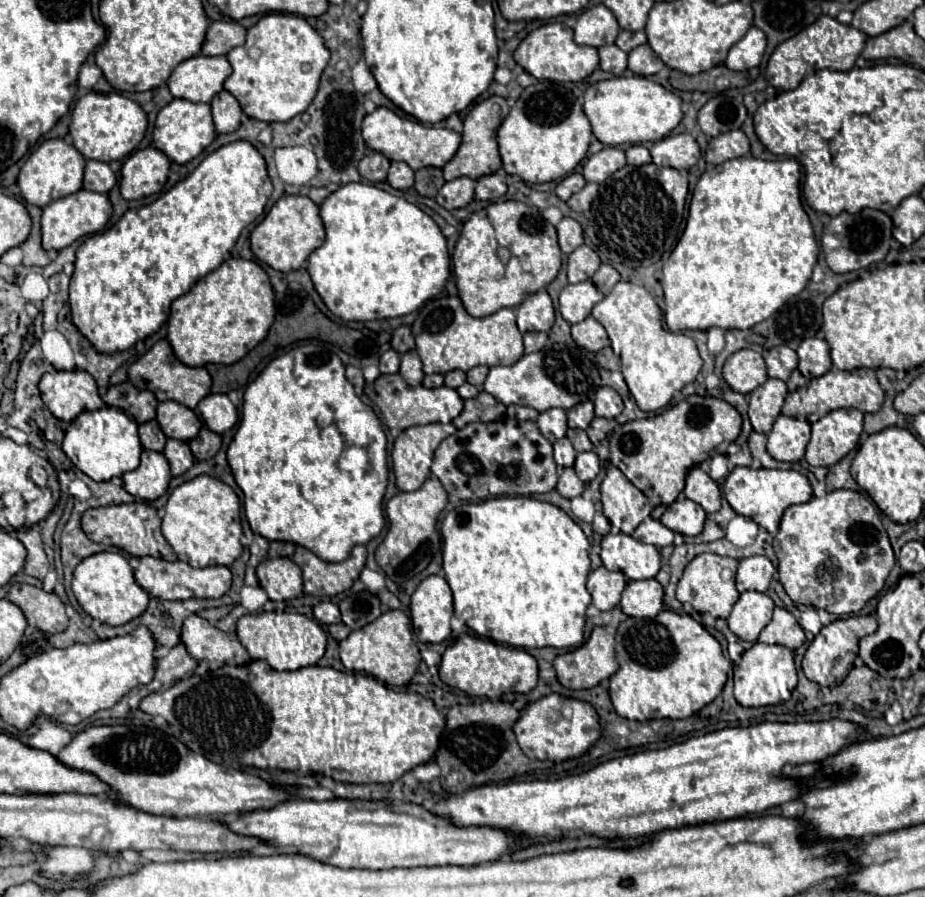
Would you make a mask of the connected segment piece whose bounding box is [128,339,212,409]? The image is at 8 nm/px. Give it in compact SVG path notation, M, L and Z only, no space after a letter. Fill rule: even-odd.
M166 339L154 343L154 347L146 355L142 355L136 363L128 367L128 383L138 389L152 391L158 401L178 401L190 409L194 409L196 403L210 393L212 385L210 375L204 367L188 367L180 363Z

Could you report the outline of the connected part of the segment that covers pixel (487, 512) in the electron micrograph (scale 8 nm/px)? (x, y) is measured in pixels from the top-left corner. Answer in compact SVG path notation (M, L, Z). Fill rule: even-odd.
M494 497L480 503L464 503L446 513L446 517L440 523L440 533L442 533L442 555L444 555L442 569L454 593L454 615L462 619L470 629L474 629L482 637L512 647L578 647L584 641L586 607L592 601L586 589L586 577L590 573L590 557L588 557L590 543L584 531L560 507L546 501L538 501L534 497Z

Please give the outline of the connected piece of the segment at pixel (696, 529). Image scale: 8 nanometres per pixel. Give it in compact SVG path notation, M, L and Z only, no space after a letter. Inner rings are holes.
M680 495L672 505L666 507L660 523L680 535L698 535L704 527L704 519L706 511L698 503Z

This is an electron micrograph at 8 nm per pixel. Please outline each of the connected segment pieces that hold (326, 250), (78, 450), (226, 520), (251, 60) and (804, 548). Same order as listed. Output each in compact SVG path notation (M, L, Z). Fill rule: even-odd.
M346 183L330 193L320 205L320 217L324 221L326 239L308 257L308 273L324 305L344 321L370 321L390 319L416 311L424 301L436 297L448 275L450 257L446 249L446 237L440 227L416 205L404 197L390 195L375 185Z
M116 407L84 411L74 421L70 421L64 435L62 451L90 479L110 481L112 477L120 477L126 471L132 471L138 467L140 453L142 453L142 445L138 439L138 425L132 417L118 411Z
M198 475L176 487L164 507L162 535L176 551L178 559L192 567L232 565L242 553L242 525L238 495L220 479Z
M270 13L250 27L246 43L234 47L226 57L232 65L232 75L224 81L224 89L238 99L248 117L272 123L288 121L306 111L316 95L318 81L330 53L324 47L322 37L306 23L304 17Z
M838 489L824 497L812 497L806 503L790 505L780 521L780 531L774 539L774 553L778 557L780 583L794 603L826 609L834 615L850 615L860 611L868 599L878 595L884 587L888 573L894 567L894 551L888 535L880 523L878 509L874 519L874 503L856 491Z

